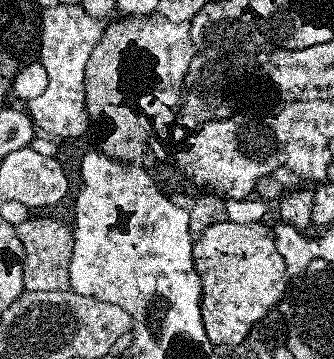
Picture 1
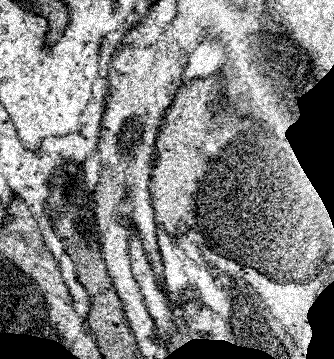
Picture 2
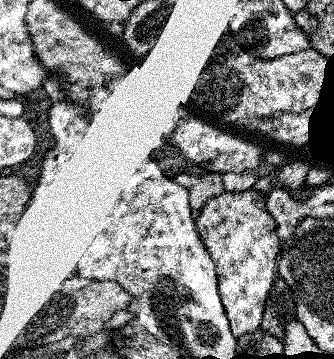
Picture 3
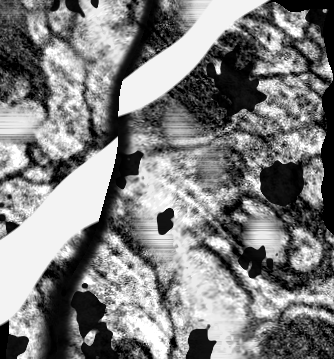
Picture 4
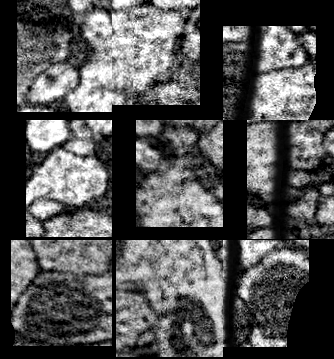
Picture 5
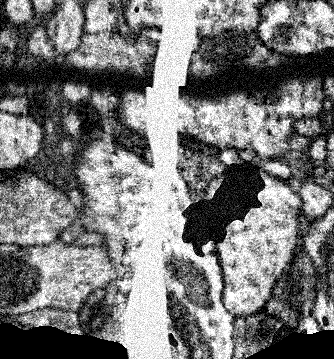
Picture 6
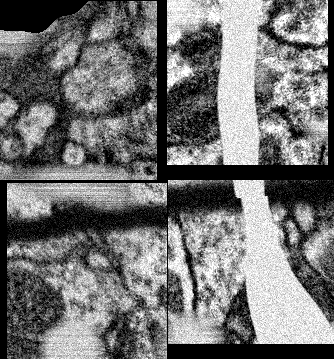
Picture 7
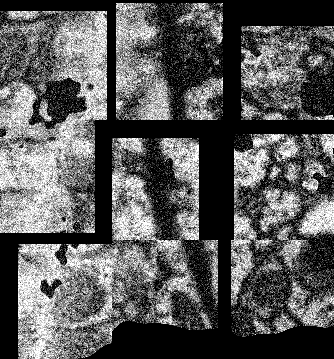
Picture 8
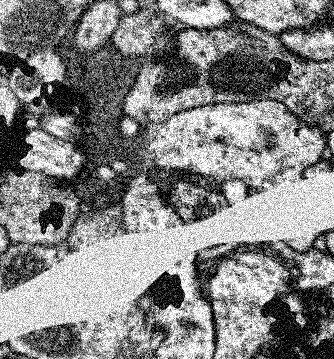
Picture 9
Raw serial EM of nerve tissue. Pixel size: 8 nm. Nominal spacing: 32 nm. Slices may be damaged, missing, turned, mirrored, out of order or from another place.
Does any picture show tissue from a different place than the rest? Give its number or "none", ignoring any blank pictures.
2

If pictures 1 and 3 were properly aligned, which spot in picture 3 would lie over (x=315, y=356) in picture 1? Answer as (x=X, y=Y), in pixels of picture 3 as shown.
(x=323, y=322)

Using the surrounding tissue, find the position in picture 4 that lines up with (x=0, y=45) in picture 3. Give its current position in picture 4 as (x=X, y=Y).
(x=54, y=119)

